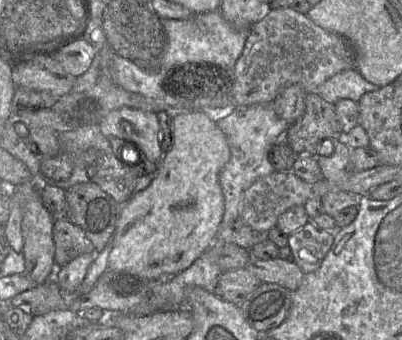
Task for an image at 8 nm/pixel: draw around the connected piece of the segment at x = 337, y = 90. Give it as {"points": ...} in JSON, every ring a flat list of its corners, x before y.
{"points":[[357,68,344,70,321,83,315,92,330,103,337,103,341,99,351,99,359,102,361,97,379,87,365,80]]}

